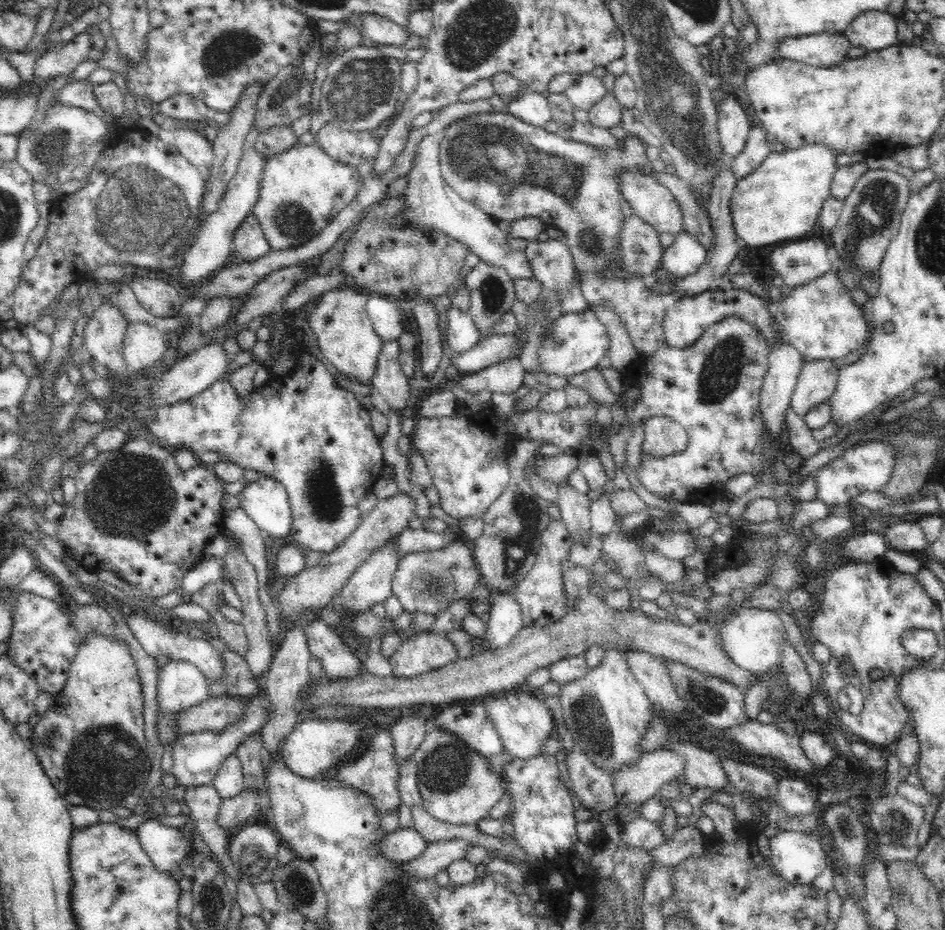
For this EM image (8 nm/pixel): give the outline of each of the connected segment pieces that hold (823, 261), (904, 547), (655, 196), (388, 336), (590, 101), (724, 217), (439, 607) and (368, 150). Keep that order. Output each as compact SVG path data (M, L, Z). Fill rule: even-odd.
M808 237L778 244L770 254L770 264L777 274L782 276L786 286L797 287L801 284L820 278L832 270L830 260L826 255L829 248L819 237Z
M891 520L887 521L886 530L881 526L881 532L887 540L887 546L899 550L903 553L921 554L929 545L926 542L926 535L918 522L898 522L894 524Z
M624 171L619 189L621 196L632 205L633 214L654 227L658 234L676 236L684 232L683 215L676 197L654 180L654 176Z
M369 292L367 300L367 313L372 321L372 326L380 340L393 341L404 332L402 314L397 300L378 292Z
M582 73L576 76L565 89L565 95L577 109L588 111L599 102L608 92L602 82L602 78L590 73Z
M728 164L728 169L722 169L715 176L715 181L712 181L713 189L711 190L711 197L706 202L706 209L709 212L713 226L713 240L712 245L708 248L707 259L696 274L677 278L673 282L673 288L675 288L675 292L678 292L678 296L682 296L682 294L684 297L694 296L694 294L700 294L700 292L708 290L710 282L714 278L720 277L728 271L729 264L738 256L739 251L743 247L743 243L735 231L730 208L730 201L738 180L729 166L730 164Z
M459 534L456 537L458 537L457 541L447 544L444 548L431 551L410 552L410 554L404 554L404 556L400 557L397 564L396 576L391 585L391 594L398 598L404 611L422 611L426 613L432 611L434 614L444 612L452 602L470 596L476 584L481 581L479 568L475 565L470 548L467 548L466 544L462 543Z
M397 114L374 126L372 130L349 131L330 123L324 123L316 135L320 148L334 161L359 168L366 161L374 160L379 153L379 144Z

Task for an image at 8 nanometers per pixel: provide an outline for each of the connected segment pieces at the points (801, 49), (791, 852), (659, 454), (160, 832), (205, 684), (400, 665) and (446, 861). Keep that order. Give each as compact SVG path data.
M824 32L784 40L778 46L776 59L787 58L810 66L831 67L850 59L848 55L851 47L844 34Z
M783 830L770 839L771 862L788 882L812 883L829 863L820 836L804 830Z
M650 417L645 421L642 458L664 458L686 449L686 429L670 417Z
M157 818L146 819L134 829L152 864L160 872L172 874L192 852L192 839L184 829L166 826Z
M179 660L168 661L158 671L158 738L163 746L166 746L174 736L181 736L173 730L173 721L176 714L188 710L191 706L200 704L211 697L209 680L202 674L202 671L192 663Z
M412 631L402 638L401 645L388 659L397 677L421 675L459 658L446 632Z
M456 837L434 841L417 859L403 863L401 868L405 870L405 874L416 878L435 878L435 875L448 868L451 862L464 859L471 846L471 842Z

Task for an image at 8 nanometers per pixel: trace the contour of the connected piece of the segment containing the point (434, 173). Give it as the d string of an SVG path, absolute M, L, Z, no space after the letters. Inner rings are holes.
M433 134L426 135L417 149L417 157L410 172L404 176L407 188L402 194L404 208L402 214L394 216L390 227L410 227L424 231L440 231L450 238L460 241L480 261L504 269L512 279L531 279L532 267L526 257L526 250L516 251L510 247L508 236L498 227L497 220L485 213L474 203L465 201L458 193L444 183L438 162L438 138Z

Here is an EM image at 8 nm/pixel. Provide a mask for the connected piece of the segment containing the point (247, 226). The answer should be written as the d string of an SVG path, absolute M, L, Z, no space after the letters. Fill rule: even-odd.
M254 213L248 214L238 224L234 234L233 251L237 255L236 260L258 260L258 258L266 256L270 250L258 219L256 219Z

